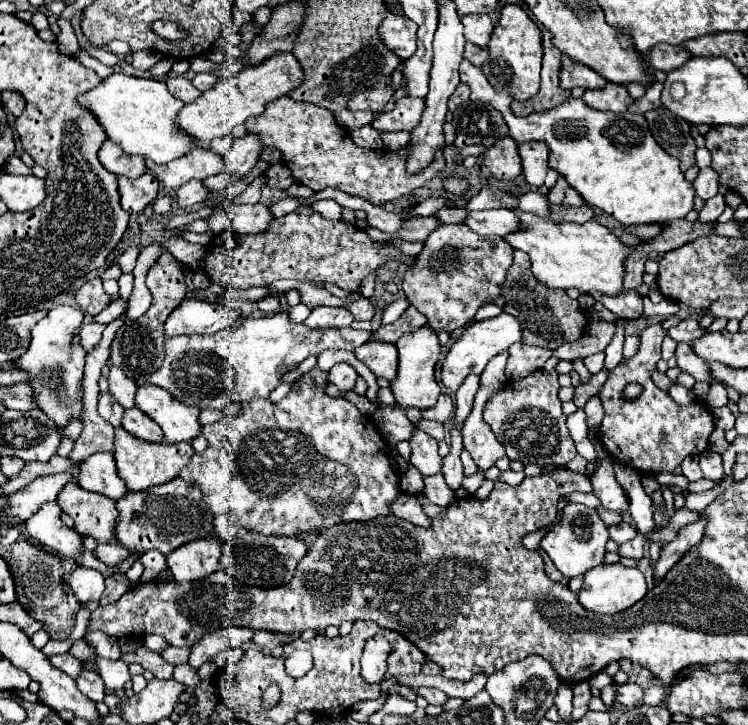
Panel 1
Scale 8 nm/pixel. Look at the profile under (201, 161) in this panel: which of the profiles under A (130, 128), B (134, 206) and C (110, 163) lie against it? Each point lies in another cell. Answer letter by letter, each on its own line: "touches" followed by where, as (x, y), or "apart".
A: touches (171, 160)
B: touches (154, 176)
C: touches (146, 165)

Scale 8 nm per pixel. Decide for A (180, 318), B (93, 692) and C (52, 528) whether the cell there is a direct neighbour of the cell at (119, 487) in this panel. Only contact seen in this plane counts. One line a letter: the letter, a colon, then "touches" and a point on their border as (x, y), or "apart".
A: apart
B: apart
C: apart

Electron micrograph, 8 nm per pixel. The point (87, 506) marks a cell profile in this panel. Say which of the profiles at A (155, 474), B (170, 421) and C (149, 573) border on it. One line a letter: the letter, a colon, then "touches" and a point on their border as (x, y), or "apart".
A: apart
B: apart
C: apart

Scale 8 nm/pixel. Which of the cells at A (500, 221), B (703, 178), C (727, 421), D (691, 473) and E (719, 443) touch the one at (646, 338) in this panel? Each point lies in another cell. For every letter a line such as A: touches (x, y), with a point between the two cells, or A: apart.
A: apart
B: apart
C: touches (713, 419)
D: touches (686, 457)
E: touches (709, 436)

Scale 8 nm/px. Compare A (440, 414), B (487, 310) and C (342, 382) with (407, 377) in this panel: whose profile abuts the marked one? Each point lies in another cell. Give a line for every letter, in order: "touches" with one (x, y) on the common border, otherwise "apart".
A: touches (434, 403)
B: apart
C: apart

